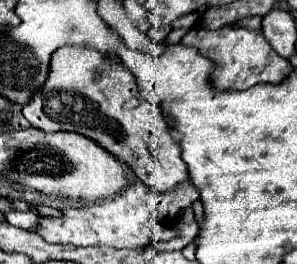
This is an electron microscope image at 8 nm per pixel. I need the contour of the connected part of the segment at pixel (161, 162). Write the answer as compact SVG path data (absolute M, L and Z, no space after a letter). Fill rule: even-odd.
M61 47L51 57L51 71L49 79L43 85L43 89L29 101L29 105L23 107L25 119L41 129L41 131L75 131L81 133L93 141L97 141L101 147L117 155L121 161L125 161L129 167L133 167L135 175L147 183L149 187L171 193L179 183L189 179L187 165L181 159L181 149L171 137L169 123L163 119L163 115L149 105L147 101L139 99L137 81L125 67L117 65L117 61L107 61L99 51L87 49L87 47Z

